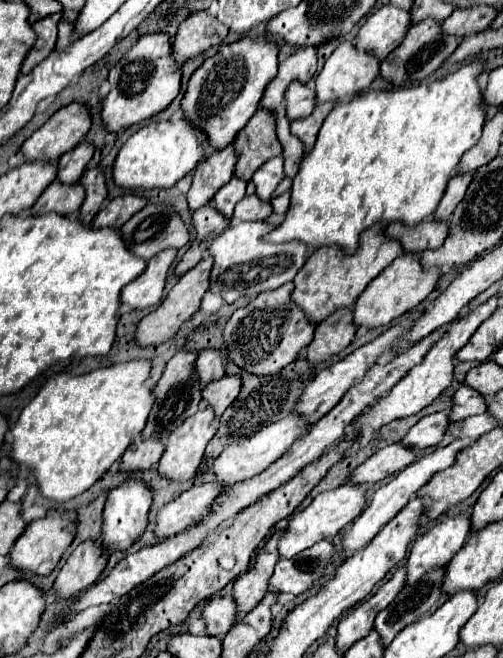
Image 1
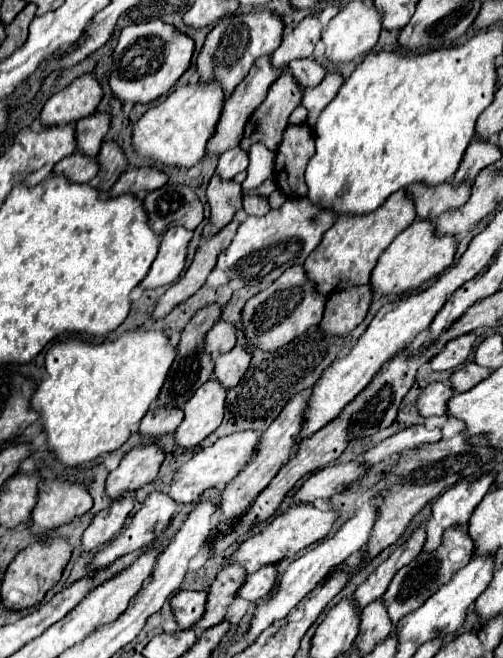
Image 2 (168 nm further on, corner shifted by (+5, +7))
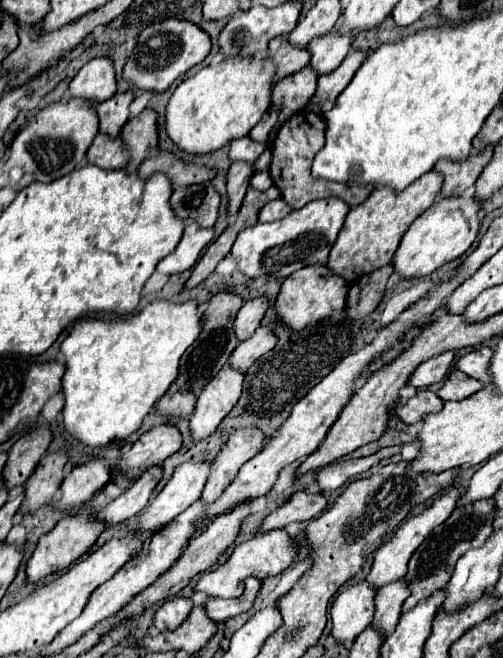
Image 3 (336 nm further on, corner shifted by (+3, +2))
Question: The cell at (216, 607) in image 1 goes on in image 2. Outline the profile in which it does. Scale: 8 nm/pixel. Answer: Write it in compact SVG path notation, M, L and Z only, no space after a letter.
M182 590L176 592L170 600L174 616L178 620L178 626L182 630L192 628L206 612L206 600L208 600L208 592L190 592L190 590Z

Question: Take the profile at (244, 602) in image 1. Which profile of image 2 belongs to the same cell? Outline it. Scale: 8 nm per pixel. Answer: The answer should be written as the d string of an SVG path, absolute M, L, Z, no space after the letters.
M228 564L222 572L218 572L214 584L210 586L208 594L208 604L206 604L206 614L202 620L194 626L196 632L202 632L210 626L216 626L218 622L224 620L232 600L238 596L238 590L242 588L246 580L246 570L240 564Z

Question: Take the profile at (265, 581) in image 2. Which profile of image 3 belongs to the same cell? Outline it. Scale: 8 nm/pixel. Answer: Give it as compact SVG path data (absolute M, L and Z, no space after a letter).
M248 577L244 581L244 593L238 599L218 599L218 597L206 599L204 601L206 617L210 621L214 621L214 623L222 623L222 621L226 621L230 617L246 613L252 607L258 589L260 589L260 581L256 577Z

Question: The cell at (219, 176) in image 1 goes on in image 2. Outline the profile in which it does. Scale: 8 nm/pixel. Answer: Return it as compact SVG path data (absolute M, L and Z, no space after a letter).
M258 58L254 68L250 70L250 74L246 76L246 80L242 84L238 84L238 88L234 90L234 94L224 102L224 108L222 108L222 114L220 114L220 120L216 124L216 130L206 146L206 158L212 158L212 156L220 156L222 152L226 152L228 148L234 148L240 144L242 140L242 134L244 134L244 126L248 122L248 118L252 116L252 112L260 106L260 102L266 98L266 92L268 88L272 86L272 82L280 76L280 72L274 72L274 68L270 68L270 58Z

